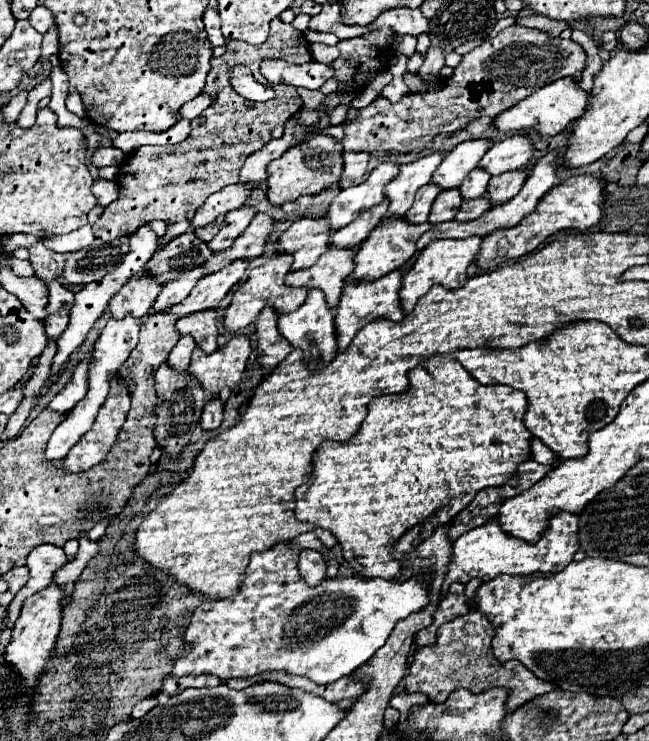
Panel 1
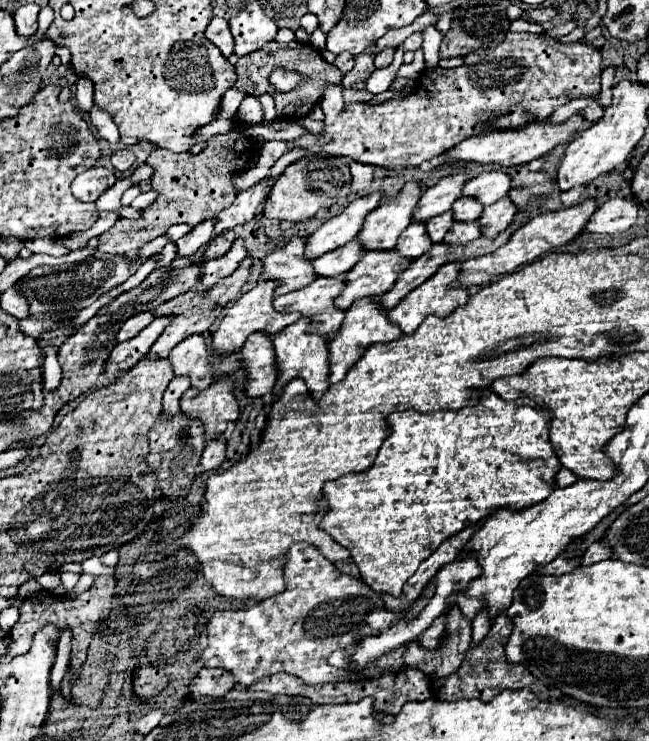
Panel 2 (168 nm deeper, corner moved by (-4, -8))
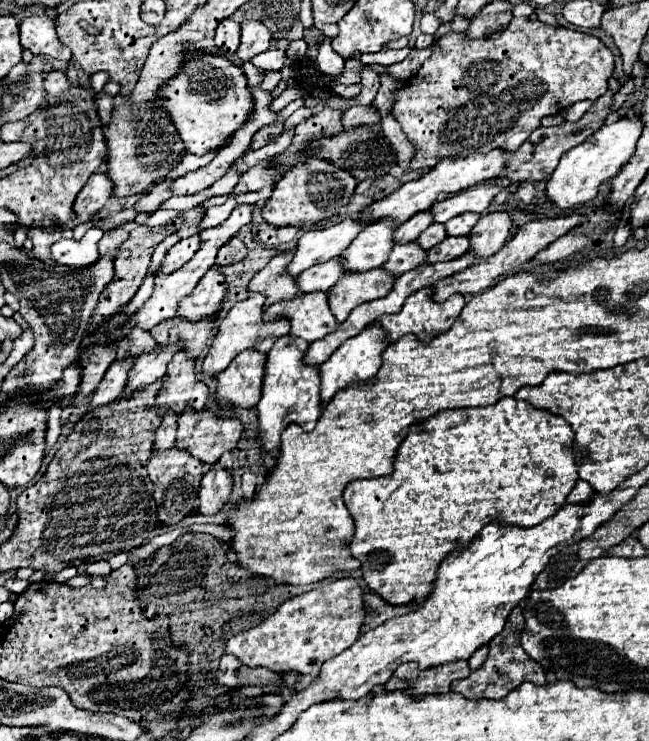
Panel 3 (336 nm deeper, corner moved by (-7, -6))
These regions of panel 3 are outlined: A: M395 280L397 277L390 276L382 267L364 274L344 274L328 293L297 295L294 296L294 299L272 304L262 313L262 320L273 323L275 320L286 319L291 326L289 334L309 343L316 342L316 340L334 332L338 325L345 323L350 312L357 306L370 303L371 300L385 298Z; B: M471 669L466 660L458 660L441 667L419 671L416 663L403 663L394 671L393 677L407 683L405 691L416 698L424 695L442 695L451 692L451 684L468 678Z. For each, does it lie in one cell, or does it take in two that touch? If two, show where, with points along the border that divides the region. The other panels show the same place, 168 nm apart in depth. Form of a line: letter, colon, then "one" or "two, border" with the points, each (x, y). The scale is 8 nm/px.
A: two, border (327, 293), (327, 305), (338, 324)
B: one

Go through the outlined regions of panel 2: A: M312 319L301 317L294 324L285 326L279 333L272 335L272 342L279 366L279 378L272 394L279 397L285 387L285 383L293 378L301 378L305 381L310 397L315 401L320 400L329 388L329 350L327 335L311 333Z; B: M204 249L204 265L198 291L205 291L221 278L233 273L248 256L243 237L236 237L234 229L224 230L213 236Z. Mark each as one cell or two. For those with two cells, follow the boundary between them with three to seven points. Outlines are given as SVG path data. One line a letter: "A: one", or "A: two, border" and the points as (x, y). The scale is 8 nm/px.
A: one
B: two, border (236, 237), (222, 255), (205, 260)

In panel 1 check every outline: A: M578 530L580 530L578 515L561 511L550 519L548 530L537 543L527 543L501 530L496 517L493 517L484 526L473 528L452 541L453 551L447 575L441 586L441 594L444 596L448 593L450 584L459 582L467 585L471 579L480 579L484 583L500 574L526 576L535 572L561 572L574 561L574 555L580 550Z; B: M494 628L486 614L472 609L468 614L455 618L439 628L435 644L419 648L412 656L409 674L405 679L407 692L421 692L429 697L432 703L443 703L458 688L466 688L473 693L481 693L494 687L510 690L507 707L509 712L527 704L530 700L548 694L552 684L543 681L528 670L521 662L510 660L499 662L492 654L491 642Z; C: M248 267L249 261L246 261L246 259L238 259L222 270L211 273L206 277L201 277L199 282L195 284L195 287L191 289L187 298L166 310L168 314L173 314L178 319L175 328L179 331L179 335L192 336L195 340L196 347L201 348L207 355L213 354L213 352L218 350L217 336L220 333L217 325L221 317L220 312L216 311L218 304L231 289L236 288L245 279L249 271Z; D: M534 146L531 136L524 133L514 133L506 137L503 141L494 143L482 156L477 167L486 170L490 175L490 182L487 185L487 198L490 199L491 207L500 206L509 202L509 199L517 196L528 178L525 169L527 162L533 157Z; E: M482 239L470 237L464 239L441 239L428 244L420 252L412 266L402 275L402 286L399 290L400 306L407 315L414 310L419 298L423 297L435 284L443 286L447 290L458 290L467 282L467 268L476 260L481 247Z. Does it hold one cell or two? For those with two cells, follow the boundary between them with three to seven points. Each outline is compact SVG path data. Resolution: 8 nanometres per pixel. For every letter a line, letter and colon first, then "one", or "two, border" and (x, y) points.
A: one
B: one
C: two, border (215, 309), (195, 311), (178, 319)
D: two, border (524, 168), (504, 171), (490, 177)
E: one

